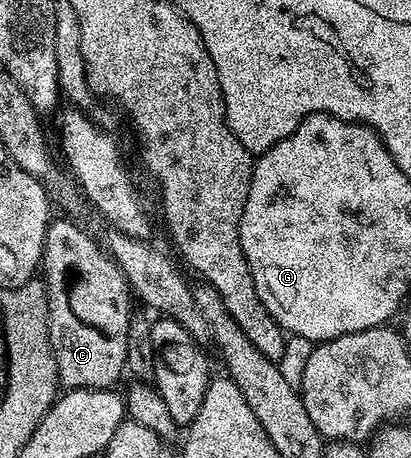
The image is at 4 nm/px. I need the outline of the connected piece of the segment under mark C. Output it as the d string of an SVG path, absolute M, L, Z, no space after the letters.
M55 218L47 226L47 243L43 246L43 258L41 261L41 272L47 275L45 279L45 287L47 289L47 329L51 335L51 349L55 352L55 361L57 362L57 370L59 371L59 382L64 389L74 390L76 388L106 388L108 390L116 387L115 383L122 377L125 372L127 362L127 335L129 334L129 322L133 315L131 302L133 303L133 295L131 289L127 285L127 280L123 276L117 264L110 255L100 246L100 243L93 239L83 228L79 228L70 218Z

